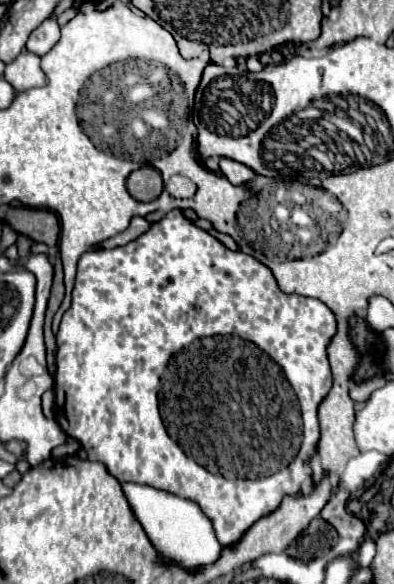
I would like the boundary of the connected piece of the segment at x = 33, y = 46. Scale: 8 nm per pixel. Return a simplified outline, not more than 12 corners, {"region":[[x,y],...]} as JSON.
{"region":[[49,18],[27,40],[31,54],[43,56],[59,40],[57,20]]}

